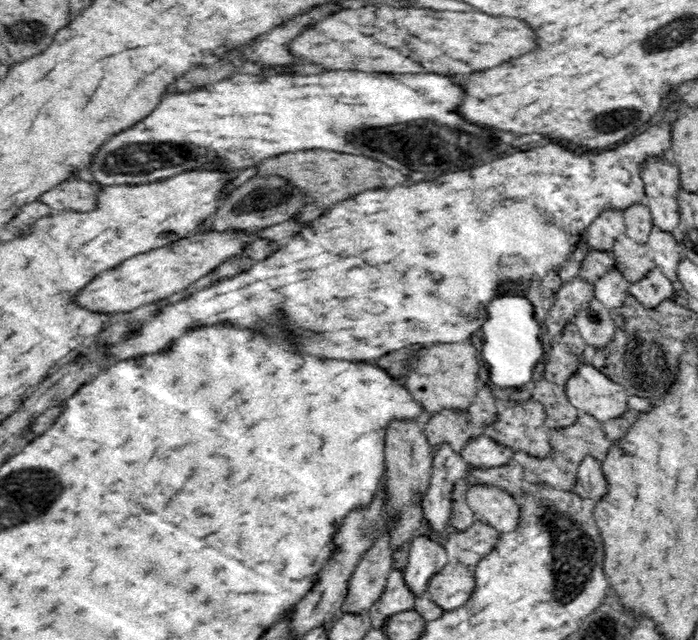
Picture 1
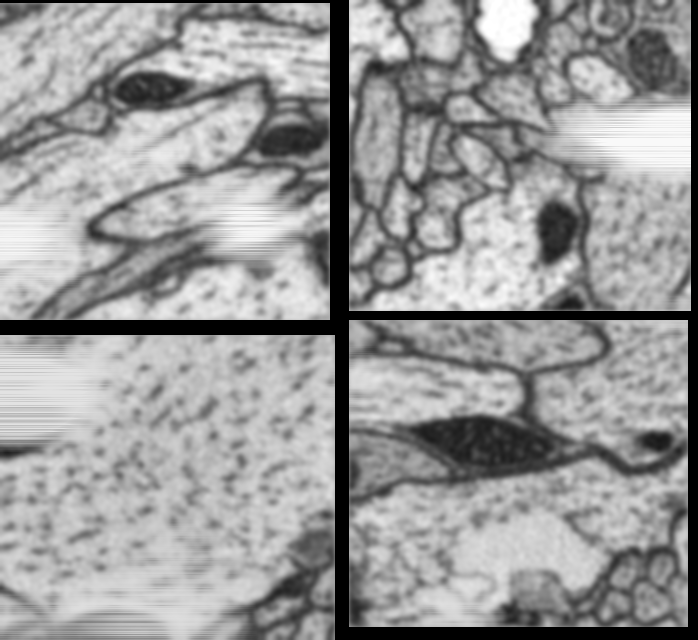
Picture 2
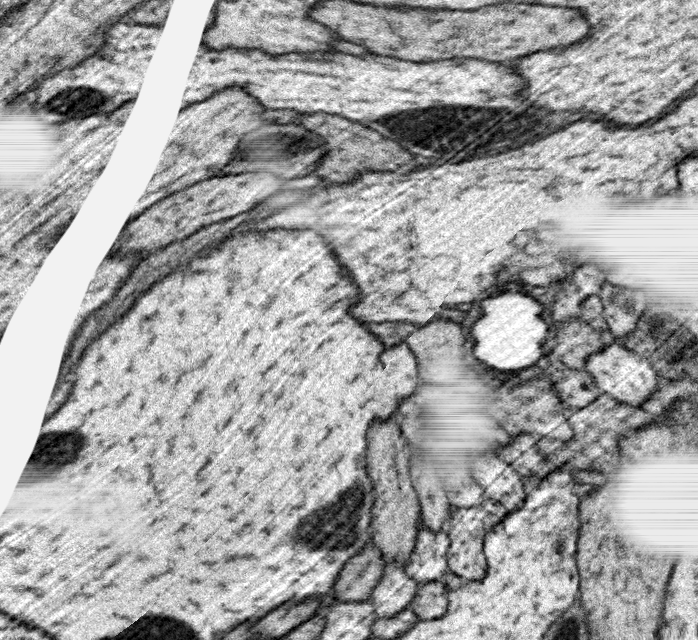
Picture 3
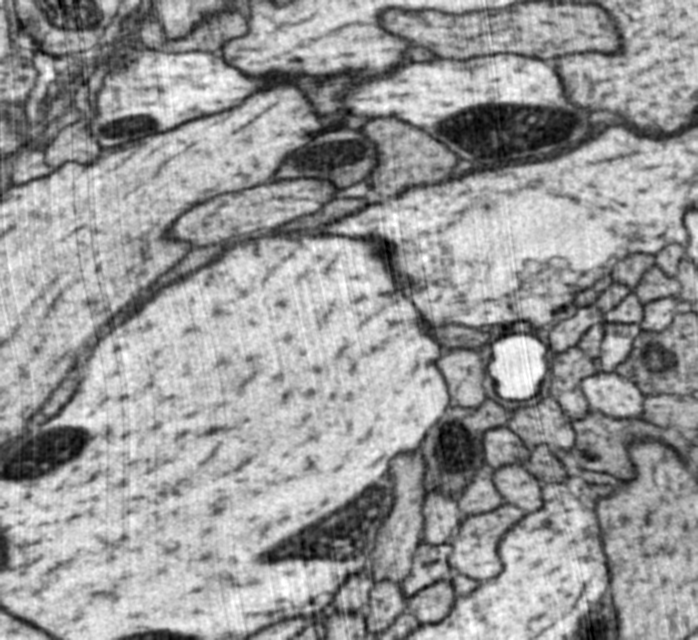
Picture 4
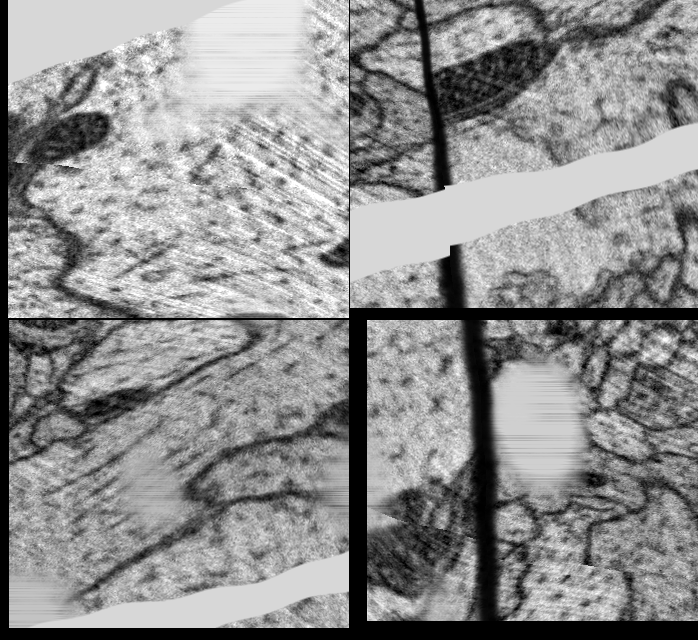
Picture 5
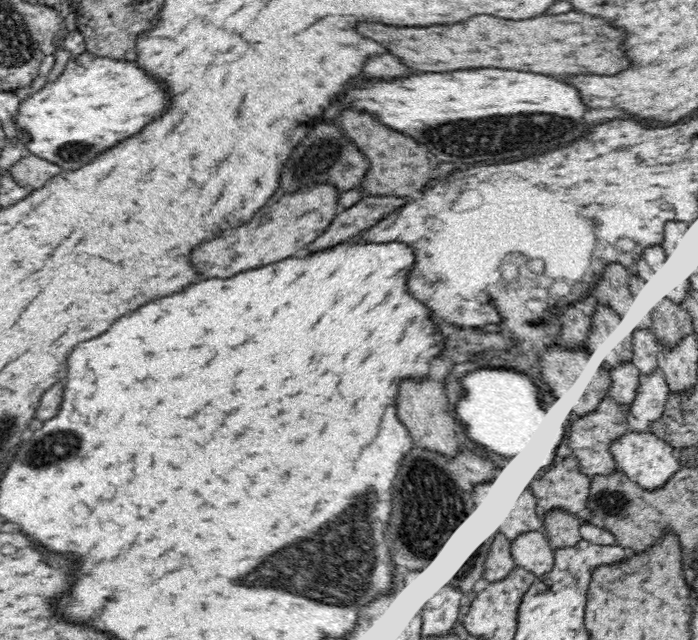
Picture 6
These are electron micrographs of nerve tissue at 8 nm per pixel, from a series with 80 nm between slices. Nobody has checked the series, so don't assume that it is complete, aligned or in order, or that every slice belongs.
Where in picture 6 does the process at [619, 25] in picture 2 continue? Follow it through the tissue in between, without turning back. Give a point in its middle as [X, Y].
[649, 409]

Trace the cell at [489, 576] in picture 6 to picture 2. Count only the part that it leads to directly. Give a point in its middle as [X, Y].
[443, 162]

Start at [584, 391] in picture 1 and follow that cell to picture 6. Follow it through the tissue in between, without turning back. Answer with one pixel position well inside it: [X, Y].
[655, 465]

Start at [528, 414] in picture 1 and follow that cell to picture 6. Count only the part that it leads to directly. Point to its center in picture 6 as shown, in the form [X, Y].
[560, 487]

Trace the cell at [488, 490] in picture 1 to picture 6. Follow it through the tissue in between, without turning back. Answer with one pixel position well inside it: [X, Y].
[532, 551]

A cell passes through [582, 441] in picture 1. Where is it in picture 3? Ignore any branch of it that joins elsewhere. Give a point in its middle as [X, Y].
[595, 445]

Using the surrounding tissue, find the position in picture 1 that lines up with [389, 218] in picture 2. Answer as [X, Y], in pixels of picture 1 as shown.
[412, 587]

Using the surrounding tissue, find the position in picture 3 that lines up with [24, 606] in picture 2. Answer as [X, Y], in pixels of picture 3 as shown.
[21, 636]

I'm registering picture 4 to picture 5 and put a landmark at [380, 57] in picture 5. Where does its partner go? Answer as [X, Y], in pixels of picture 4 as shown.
[400, 95]

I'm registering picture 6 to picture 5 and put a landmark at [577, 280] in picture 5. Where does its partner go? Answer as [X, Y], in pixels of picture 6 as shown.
[565, 258]

